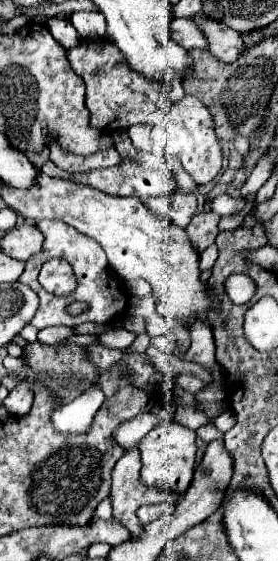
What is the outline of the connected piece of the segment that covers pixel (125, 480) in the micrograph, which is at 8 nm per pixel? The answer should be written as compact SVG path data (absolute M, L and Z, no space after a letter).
M129 449L125 451L125 455L117 461L115 469L113 469L113 487L111 487L111 499L113 499L113 517L129 529L129 541L139 539L139 535L143 533L143 523L137 517L137 509L141 505L147 503L173 503L177 505L183 499L183 493L177 491L161 491L161 489L151 489L141 481L141 461L139 461L139 451L137 449Z

